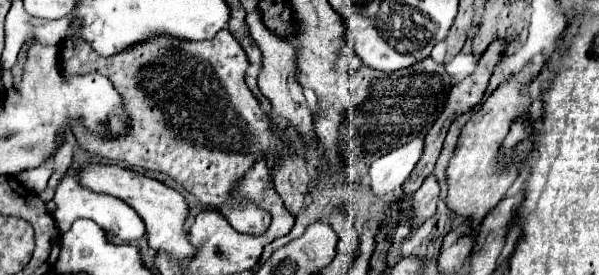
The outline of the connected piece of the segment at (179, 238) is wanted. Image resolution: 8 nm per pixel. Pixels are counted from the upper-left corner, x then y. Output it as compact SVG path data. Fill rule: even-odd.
M98 163L82 165L78 169L78 181L80 181L80 185L84 185L96 193L114 195L114 197L122 199L124 203L128 203L144 219L144 225L148 231L146 237L148 237L148 243L152 249L156 249L156 251L164 249L178 259L188 259L194 253L192 245L186 239L186 229L184 229L188 205L176 189L170 189L164 183L150 179L146 175L134 173L130 169L116 167L116 165L98 165Z

